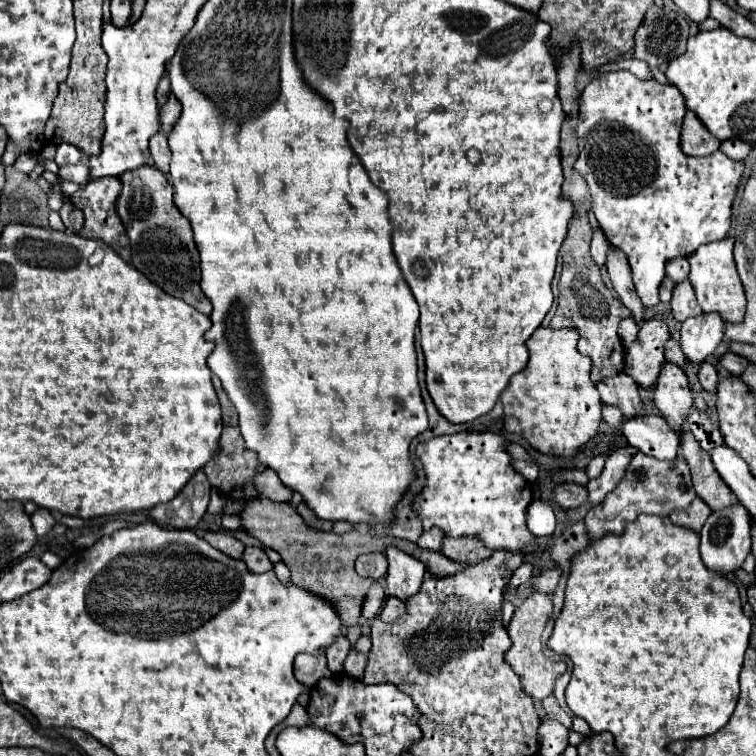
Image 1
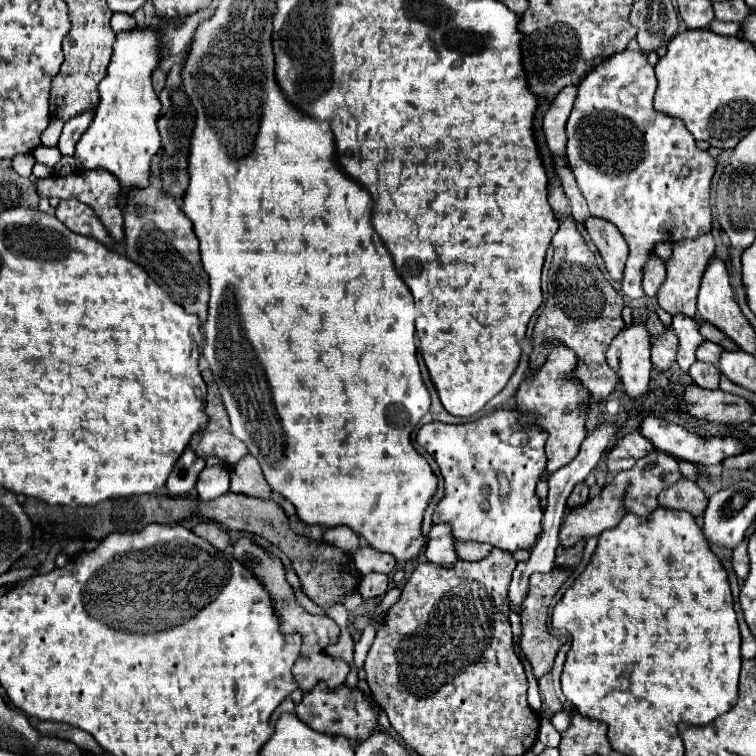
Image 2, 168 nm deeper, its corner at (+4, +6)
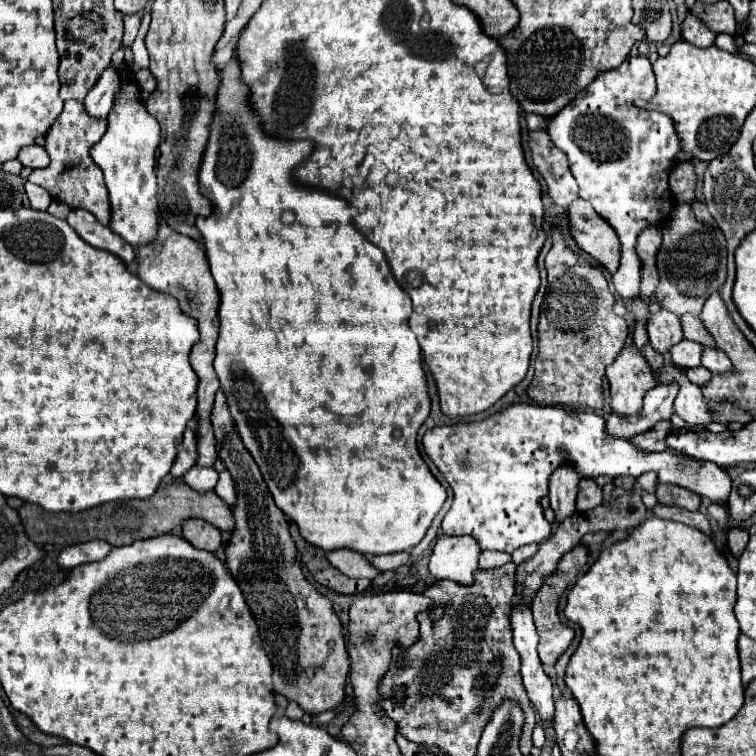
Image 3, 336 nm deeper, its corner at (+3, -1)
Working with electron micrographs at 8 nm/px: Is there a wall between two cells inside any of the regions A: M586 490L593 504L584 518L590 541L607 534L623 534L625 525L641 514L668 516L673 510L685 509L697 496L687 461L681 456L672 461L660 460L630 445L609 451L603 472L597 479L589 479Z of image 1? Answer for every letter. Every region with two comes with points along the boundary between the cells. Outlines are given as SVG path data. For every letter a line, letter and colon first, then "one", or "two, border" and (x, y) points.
A: two, border (638, 451), (630, 459), (623, 477), (615, 487), (601, 501), (593, 505)

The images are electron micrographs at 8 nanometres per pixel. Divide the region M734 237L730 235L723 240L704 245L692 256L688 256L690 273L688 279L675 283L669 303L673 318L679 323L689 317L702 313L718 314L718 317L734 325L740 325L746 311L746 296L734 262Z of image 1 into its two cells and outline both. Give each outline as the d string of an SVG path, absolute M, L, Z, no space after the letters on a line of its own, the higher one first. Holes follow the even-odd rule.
M733 235L697 248L692 256L688 256L690 265L688 280L692 282L703 313L718 314L725 323L740 325L745 316L747 300L743 283L736 269L733 252Z
M688 279L675 283L669 303L673 318L679 323L689 317L699 316L703 313L698 304L692 282Z

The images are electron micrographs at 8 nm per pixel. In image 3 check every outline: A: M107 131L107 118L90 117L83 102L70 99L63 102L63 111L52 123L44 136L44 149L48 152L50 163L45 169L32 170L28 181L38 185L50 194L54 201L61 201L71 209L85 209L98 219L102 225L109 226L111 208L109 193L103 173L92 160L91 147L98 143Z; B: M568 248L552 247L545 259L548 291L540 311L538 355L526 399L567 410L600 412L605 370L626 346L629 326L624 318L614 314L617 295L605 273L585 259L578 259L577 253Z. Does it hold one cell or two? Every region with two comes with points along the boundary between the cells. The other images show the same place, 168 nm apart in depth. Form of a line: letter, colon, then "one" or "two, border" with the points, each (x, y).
A: one
B: one

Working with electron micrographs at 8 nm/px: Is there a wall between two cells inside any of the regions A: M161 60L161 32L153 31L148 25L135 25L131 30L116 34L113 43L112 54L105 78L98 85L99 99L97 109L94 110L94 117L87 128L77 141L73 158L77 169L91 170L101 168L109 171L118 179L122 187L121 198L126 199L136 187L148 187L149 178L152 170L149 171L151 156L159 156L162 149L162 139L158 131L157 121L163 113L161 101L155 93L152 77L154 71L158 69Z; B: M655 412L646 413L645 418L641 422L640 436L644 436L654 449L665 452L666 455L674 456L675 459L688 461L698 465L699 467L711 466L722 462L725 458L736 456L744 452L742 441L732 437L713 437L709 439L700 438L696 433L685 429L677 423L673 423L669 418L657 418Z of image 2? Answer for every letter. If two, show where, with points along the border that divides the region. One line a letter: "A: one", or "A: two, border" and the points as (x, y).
A: one
B: one

